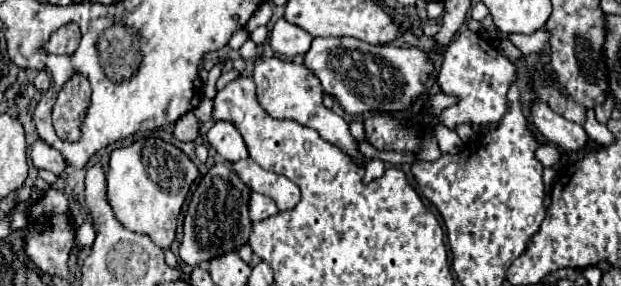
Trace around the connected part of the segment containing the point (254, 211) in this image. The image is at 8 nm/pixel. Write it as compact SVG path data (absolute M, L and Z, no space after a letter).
M250 191L248 207L250 207L250 219L252 221L262 221L262 219L278 213L276 203L272 203L272 199L268 199L266 195L260 195L256 191Z

